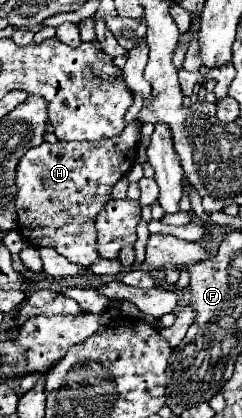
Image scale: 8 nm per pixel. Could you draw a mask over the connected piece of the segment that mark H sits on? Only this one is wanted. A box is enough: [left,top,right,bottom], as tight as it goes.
[17,124,139,268]

